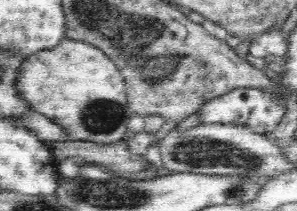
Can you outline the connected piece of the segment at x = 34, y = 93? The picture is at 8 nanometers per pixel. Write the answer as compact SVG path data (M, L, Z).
M63 39L55 48L47 48L47 50L41 50L31 56L25 58L20 64L17 76L16 76L16 91L18 95L32 108L33 111L39 114L45 115L50 118L55 124L58 124L60 128L67 133L67 136L71 141L87 140L89 142L96 142L97 144L115 144L119 142L125 136L127 130L127 121L131 118L133 112L128 107L128 97L126 94L126 85L124 76L115 68L116 64L113 64L103 51L93 45L87 44L83 41L76 41L71 39Z

